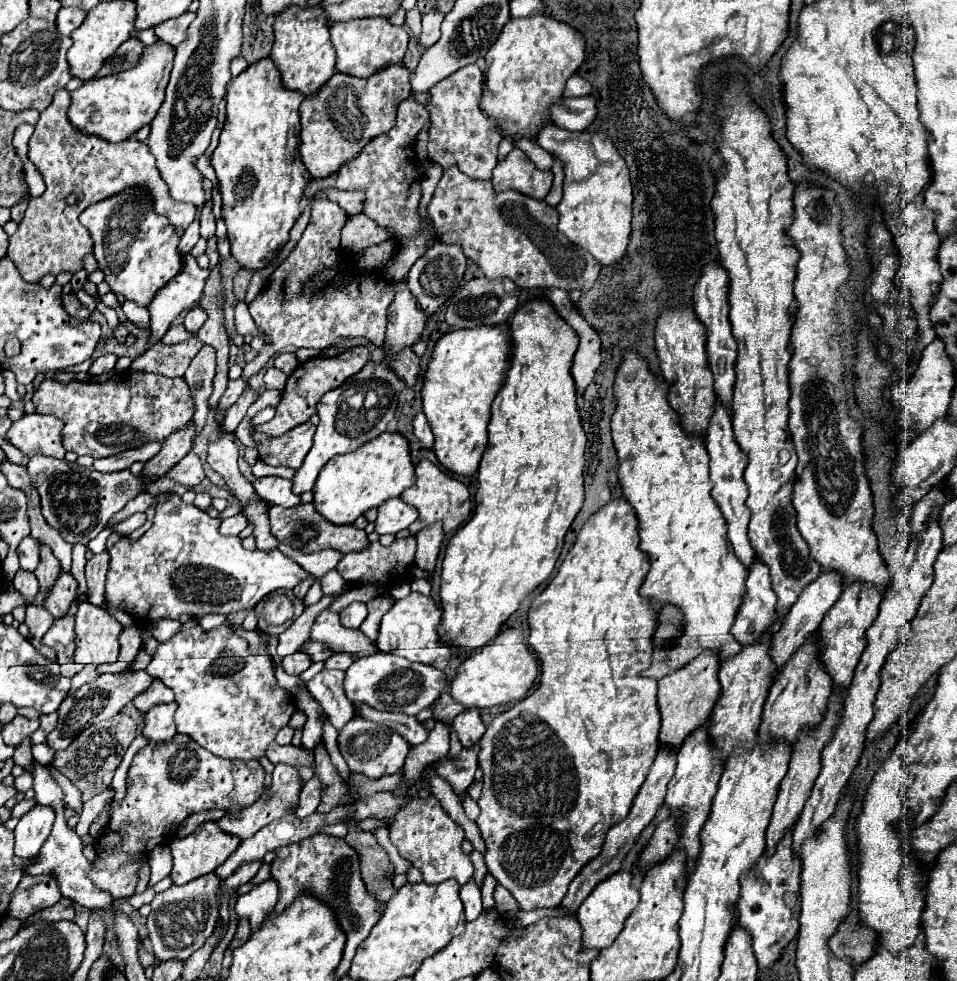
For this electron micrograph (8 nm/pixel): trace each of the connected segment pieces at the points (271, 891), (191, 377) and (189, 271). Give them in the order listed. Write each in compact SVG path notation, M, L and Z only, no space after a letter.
M266 880L258 886L254 886L248 894L242 894L236 898L234 912L240 916L248 916L248 922L252 926L252 932L262 928L268 912L278 902L278 886L276 880Z
M206 344L200 348L200 352L190 362L184 380L192 392L194 400L194 418L196 434L202 432L202 426L206 424L206 412L208 412L208 396L212 396L212 382L216 370L216 354Z
M184 256L184 268L176 274L152 300L148 306L152 342L158 342L170 328L172 320L186 308L190 308L200 296L210 270L200 268L192 256Z

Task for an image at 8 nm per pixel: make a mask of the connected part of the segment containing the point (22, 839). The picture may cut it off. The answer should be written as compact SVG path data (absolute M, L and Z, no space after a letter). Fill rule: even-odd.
M36 804L30 812L26 812L16 830L16 856L18 858L34 858L38 856L40 848L44 846L44 840L50 836L54 824L54 812L48 806Z

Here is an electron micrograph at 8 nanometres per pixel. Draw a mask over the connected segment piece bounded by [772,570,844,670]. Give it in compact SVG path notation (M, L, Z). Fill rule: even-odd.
M822 570L822 574L820 574L812 584L808 584L808 586L802 590L802 594L798 596L796 604L790 608L788 616L784 618L780 632L776 632L776 634L774 634L774 640L772 640L772 658L776 660L778 670L784 666L784 660L788 660L788 658L794 654L794 650L800 648L800 644L804 644L806 636L810 636L812 632L818 630L818 626L820 626L824 614L826 614L826 612L830 610L830 606L838 600L838 596L840 596L840 592L842 592L842 582L844 582L844 580L840 578L840 574L838 574L836 570Z

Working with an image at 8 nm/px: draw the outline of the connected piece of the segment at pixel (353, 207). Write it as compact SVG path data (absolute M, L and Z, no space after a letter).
M330 188L330 190L318 192L318 196L326 196L326 198L338 202L350 216L358 214L362 210L362 196L360 194L348 194L348 192L338 192L336 188Z

